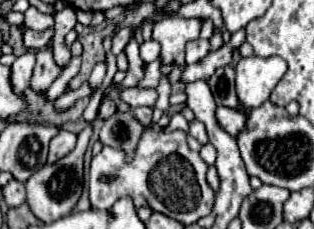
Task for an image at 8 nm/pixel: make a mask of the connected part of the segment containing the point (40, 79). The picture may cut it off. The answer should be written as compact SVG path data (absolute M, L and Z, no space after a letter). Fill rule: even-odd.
M40 49L36 53L36 67L34 67L34 75L30 81L32 91L44 93L60 73L62 73L62 67L54 61L52 49Z

